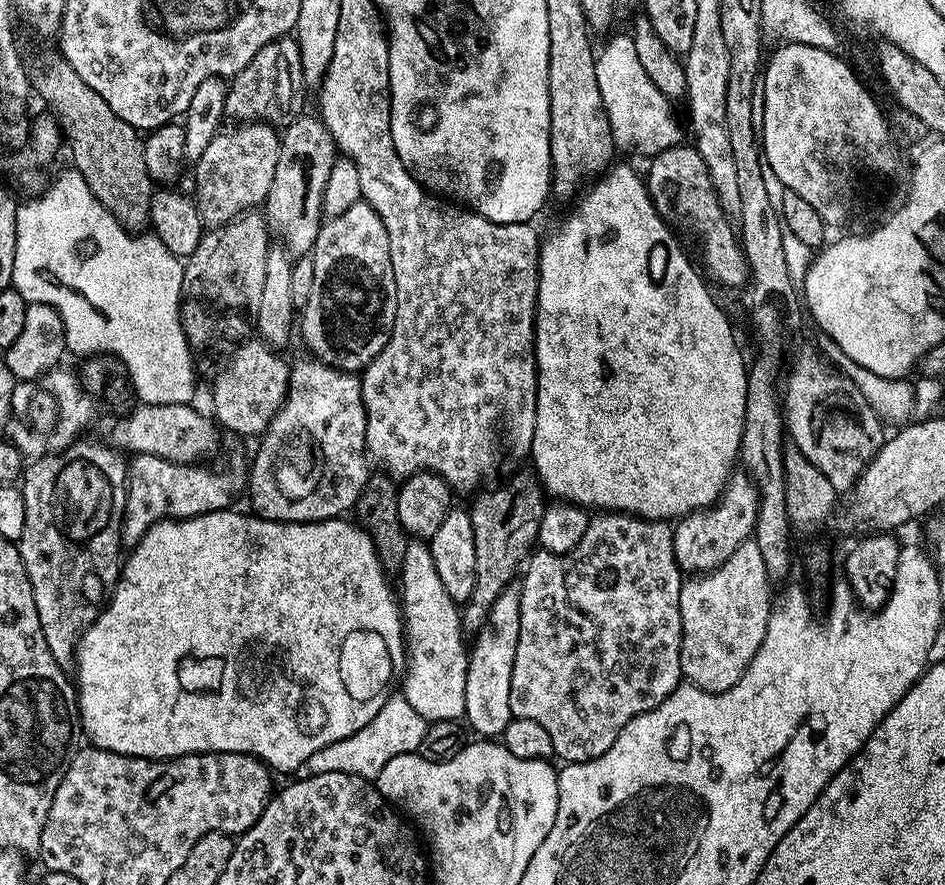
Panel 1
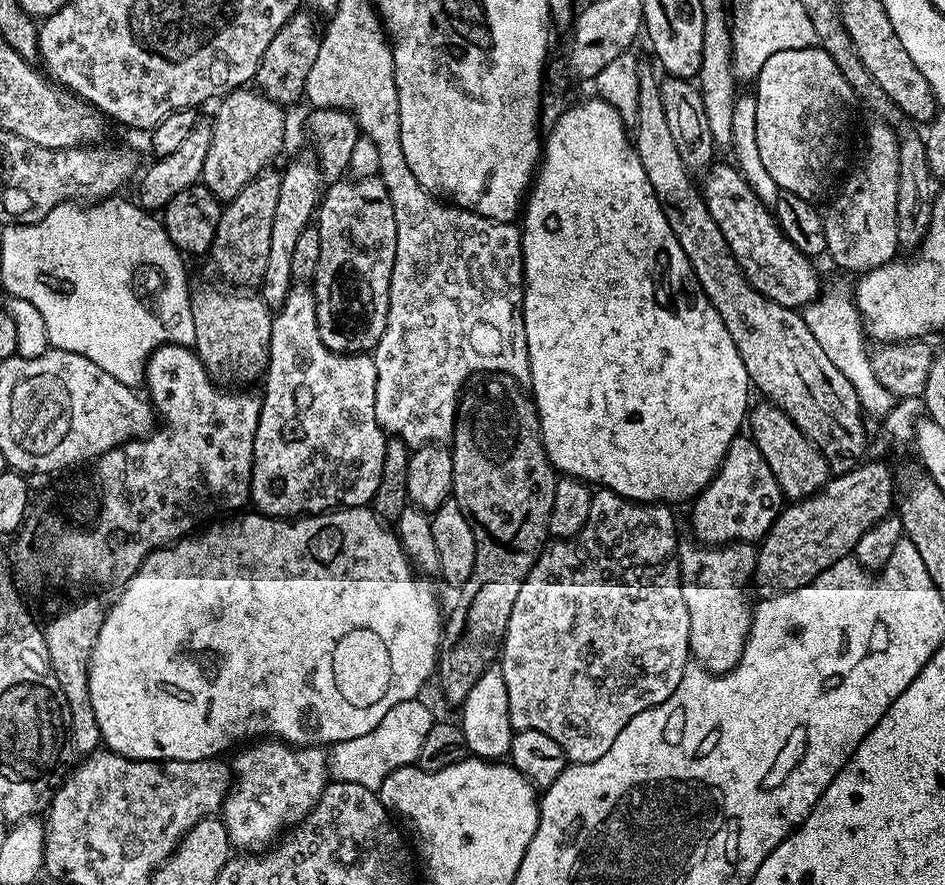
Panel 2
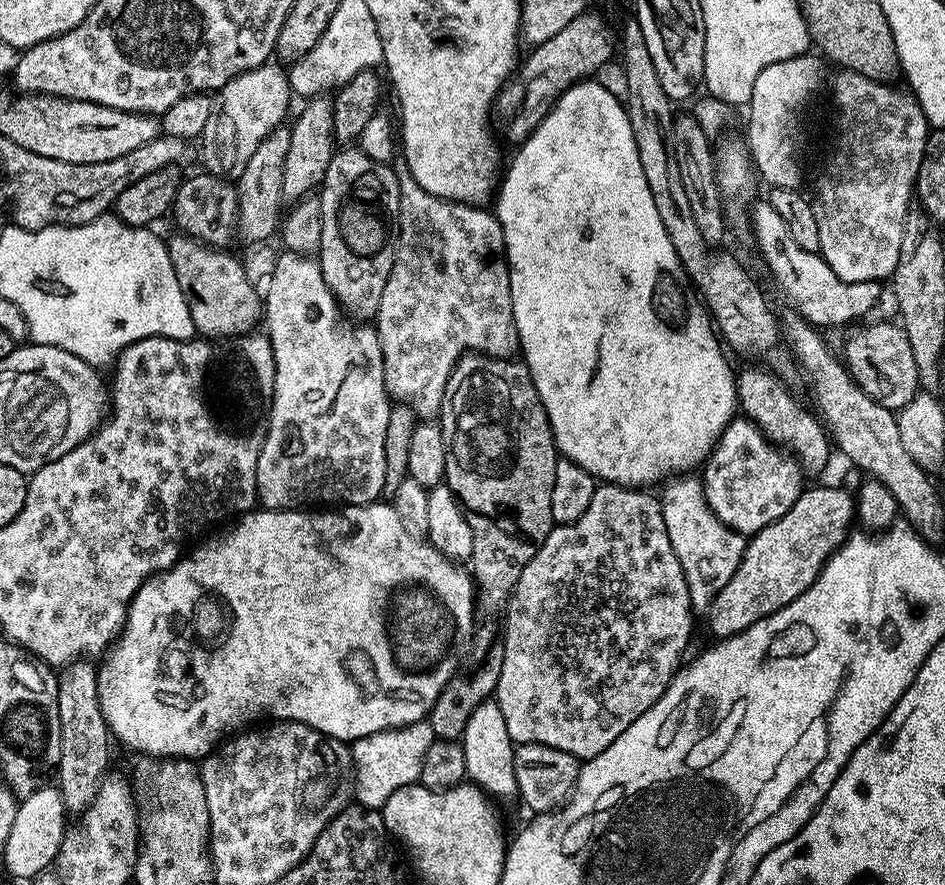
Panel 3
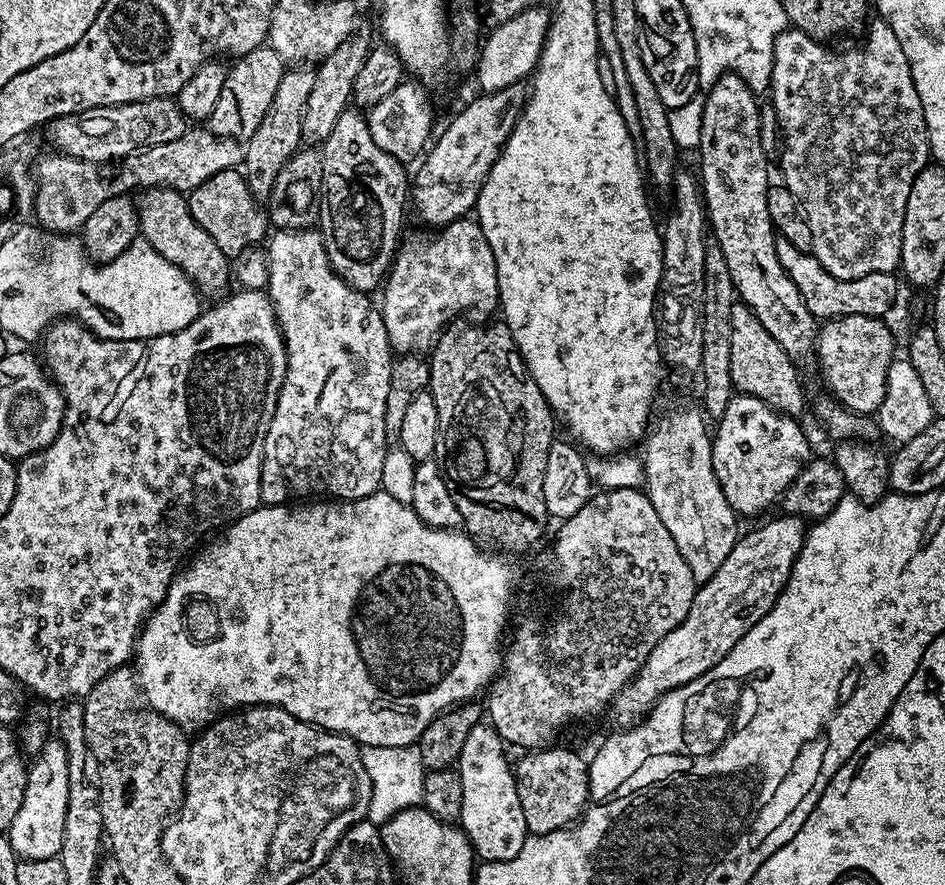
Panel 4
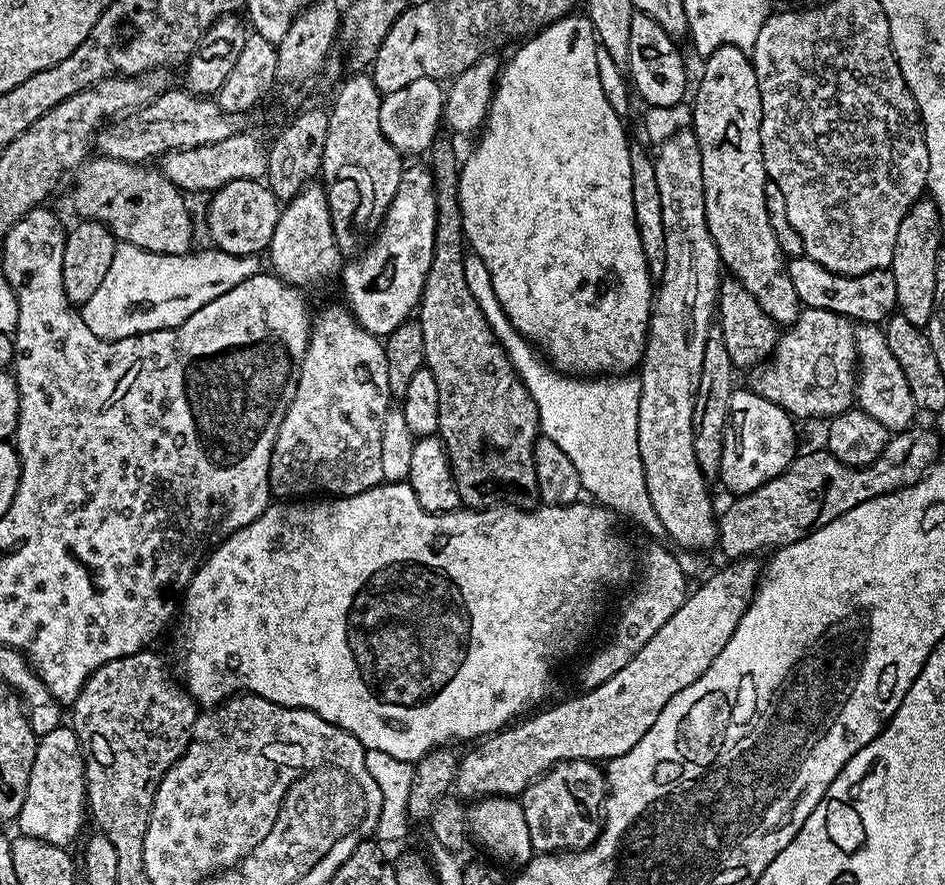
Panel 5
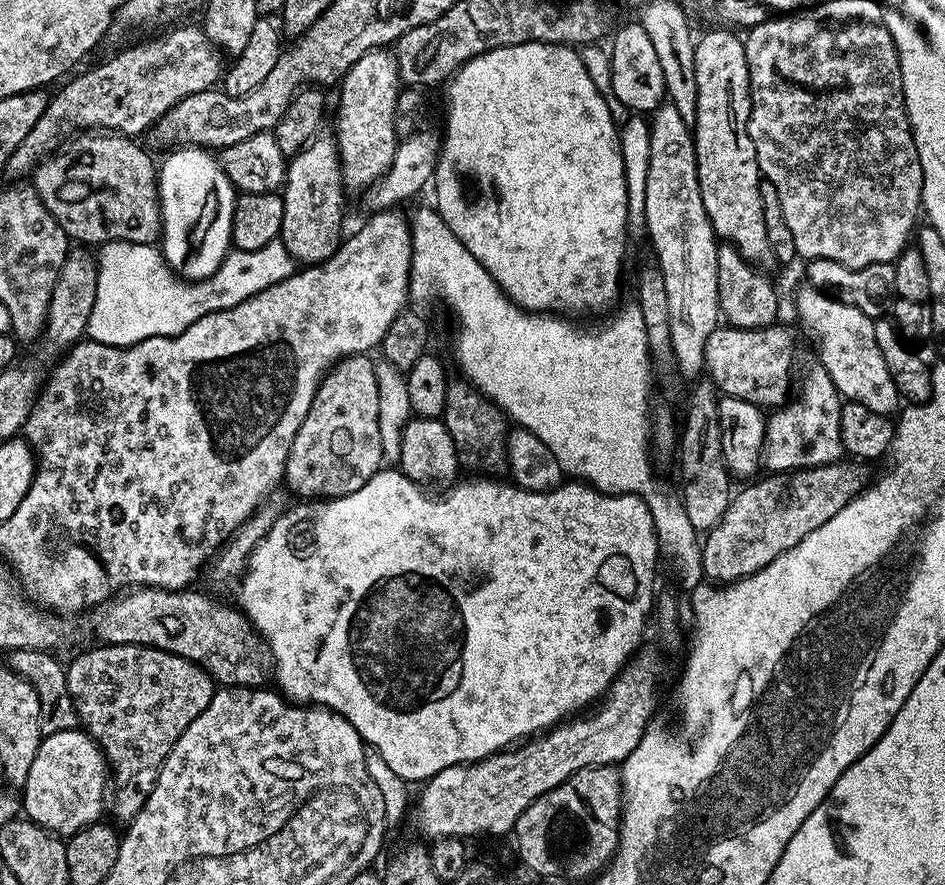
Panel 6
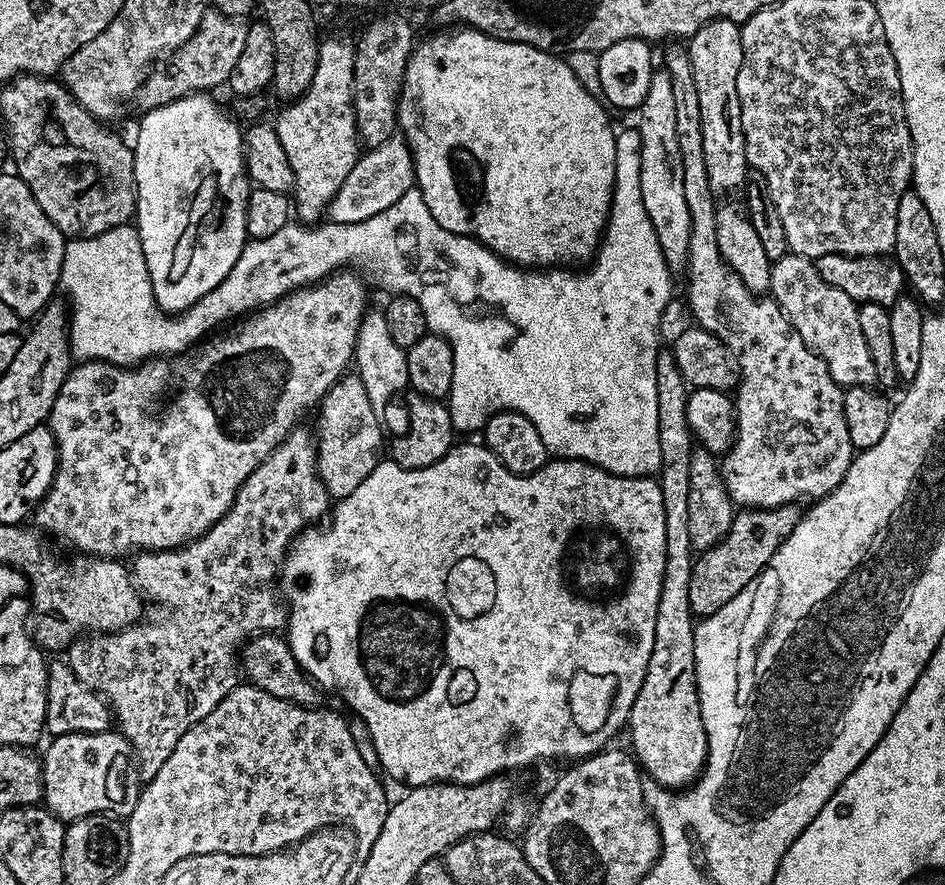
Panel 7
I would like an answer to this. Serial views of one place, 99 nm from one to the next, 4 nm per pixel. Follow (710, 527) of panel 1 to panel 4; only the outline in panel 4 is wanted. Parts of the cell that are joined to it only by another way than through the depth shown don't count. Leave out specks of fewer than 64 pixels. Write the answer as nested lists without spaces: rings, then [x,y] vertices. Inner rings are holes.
[[[733,395],[726,414],[715,425],[712,461],[718,486],[737,517],[763,517],[771,504],[779,505],[784,492],[813,459],[808,436],[799,419],[776,412],[756,397]]]

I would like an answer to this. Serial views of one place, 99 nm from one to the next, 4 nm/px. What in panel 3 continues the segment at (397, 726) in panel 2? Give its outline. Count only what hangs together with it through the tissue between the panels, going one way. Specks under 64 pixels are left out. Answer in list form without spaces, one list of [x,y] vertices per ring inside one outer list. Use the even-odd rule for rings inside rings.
[[[423,719],[351,741],[355,803],[379,810],[394,790],[417,783],[422,774],[422,758],[426,758],[426,750],[430,750],[433,739],[427,719]]]

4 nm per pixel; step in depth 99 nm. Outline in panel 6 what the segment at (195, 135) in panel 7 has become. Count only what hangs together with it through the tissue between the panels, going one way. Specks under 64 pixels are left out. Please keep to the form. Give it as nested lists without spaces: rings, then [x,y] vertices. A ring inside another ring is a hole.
[[[176,146],[164,161],[158,164],[160,185],[160,240],[164,260],[177,276],[195,282],[205,280],[228,256],[233,247],[232,223],[238,199],[238,189],[230,182],[224,166],[209,149],[195,146]]]

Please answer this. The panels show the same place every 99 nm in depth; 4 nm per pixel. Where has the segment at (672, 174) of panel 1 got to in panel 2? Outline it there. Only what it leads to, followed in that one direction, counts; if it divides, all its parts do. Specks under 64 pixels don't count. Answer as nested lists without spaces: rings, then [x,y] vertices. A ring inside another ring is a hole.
[[[713,163],[703,173],[702,195],[710,210],[710,218],[718,222],[722,238],[726,238],[728,249],[736,259],[744,279],[765,296],[787,308],[803,309],[822,292],[816,268],[811,259],[800,253],[784,236],[775,215],[758,200],[754,190],[744,180],[739,167]]]

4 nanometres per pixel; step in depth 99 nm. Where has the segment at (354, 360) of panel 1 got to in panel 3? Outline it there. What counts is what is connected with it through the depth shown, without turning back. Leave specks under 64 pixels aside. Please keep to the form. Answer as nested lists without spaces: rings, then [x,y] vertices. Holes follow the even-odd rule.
[[[344,146],[333,155],[330,166],[324,175],[324,182],[318,189],[320,205],[322,206],[322,246],[318,253],[322,278],[326,278],[326,286],[332,291],[332,297],[340,305],[343,315],[356,322],[368,322],[373,319],[382,302],[382,290],[386,290],[386,278],[390,278],[390,270],[396,257],[396,240],[400,237],[400,183],[396,177],[396,169],[391,163],[383,164],[370,158],[359,146]]]

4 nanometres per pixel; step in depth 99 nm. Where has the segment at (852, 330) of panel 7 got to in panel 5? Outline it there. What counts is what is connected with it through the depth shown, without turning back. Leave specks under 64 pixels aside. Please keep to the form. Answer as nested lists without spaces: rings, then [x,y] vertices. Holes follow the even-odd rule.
[[[860,324],[856,328],[856,350],[858,379],[855,399],[858,406],[870,414],[870,418],[878,418],[878,422],[889,430],[907,429],[913,423],[911,420],[918,416],[918,409],[914,394],[910,394],[910,382],[906,382],[906,374],[902,374],[902,366],[898,366],[898,358],[890,354],[884,328],[880,324]]]

